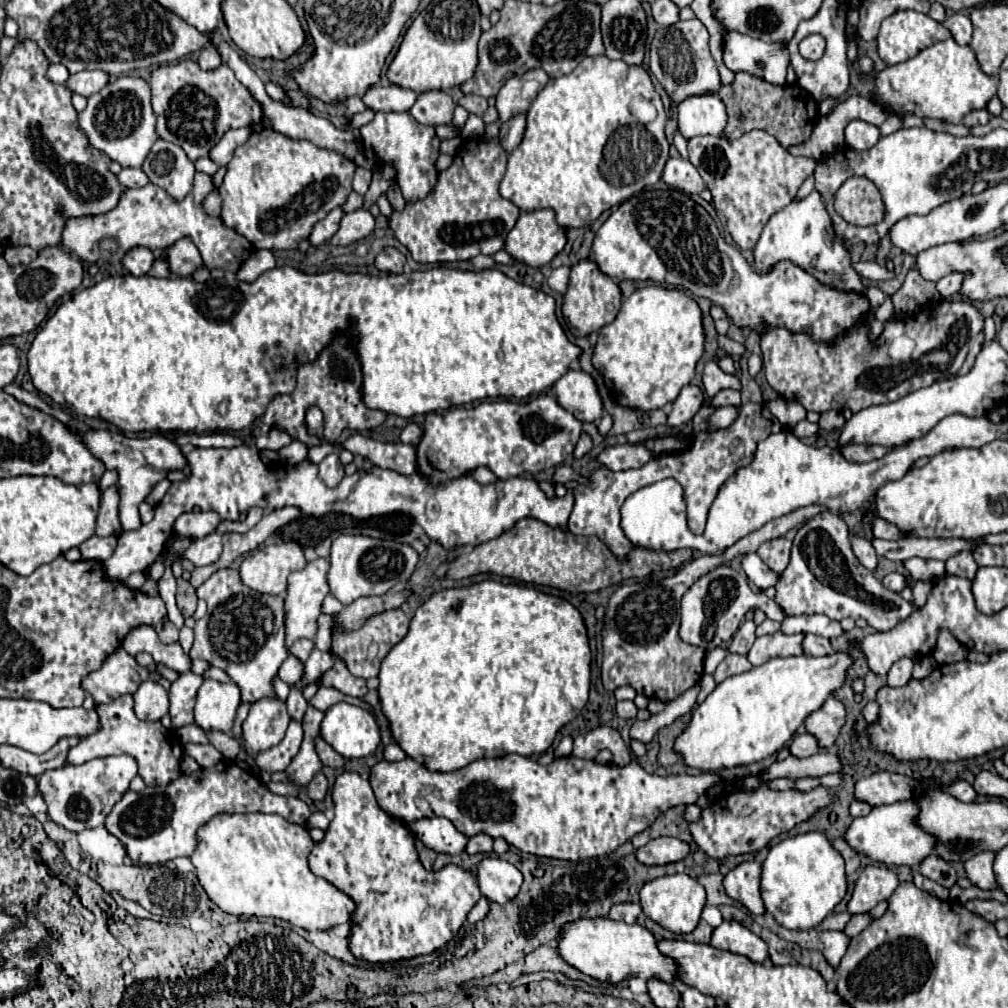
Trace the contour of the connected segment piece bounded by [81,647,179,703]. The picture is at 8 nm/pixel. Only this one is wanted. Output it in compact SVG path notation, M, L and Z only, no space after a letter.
M117 647L101 665L101 669L83 677L81 687L95 699L95 703L111 703L119 695L135 693L139 683L165 675L169 681L175 681L179 675L163 665L157 665L157 671L141 667L135 657L131 657L123 647Z

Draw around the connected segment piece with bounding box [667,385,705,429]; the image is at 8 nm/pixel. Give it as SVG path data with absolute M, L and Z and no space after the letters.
M695 385L683 387L679 397L673 401L673 411L667 419L667 427L675 429L675 427L681 427L683 423L691 421L693 415L701 409L703 401L705 401L705 397L699 387L695 387Z

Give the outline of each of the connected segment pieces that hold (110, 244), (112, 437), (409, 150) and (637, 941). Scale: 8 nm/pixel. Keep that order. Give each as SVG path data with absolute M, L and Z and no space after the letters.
M195 173L195 183L191 193L183 201L175 201L167 191L159 189L157 185L145 185L141 189L129 189L121 195L119 205L97 217L79 217L69 219L63 231L63 247L69 247L75 251L83 261L95 263L95 261L109 261L117 263L123 259L123 255L133 247L149 247L165 249L179 241L181 237L189 237L201 257L203 265L207 269L225 269L229 273L237 273L241 265L251 257L253 245L233 229L227 229L221 219L209 217L203 209L203 199L215 189L213 177L205 173Z
M69 427L69 429L81 437L81 441L87 445L87 449L93 453L93 457L103 461L103 465L109 471L117 471L117 483L115 485L119 489L119 519L121 519L121 527L125 531L137 529L141 525L139 503L145 501L145 497L149 495L153 485L157 481L165 479L165 475L169 471L177 471L177 469L183 469L187 465L181 449L171 439L167 439L163 435L129 439L123 433L113 433L107 429L91 429L85 433L81 433L73 427Z
M377 113L371 123L361 127L361 139L363 139L363 145L367 149L373 149L383 163L393 163L395 165L395 169L397 169L397 183L399 183L407 203L413 203L413 201L425 197L431 191L431 187L437 181L435 159L439 155L439 137L435 135L433 127L417 123L409 113Z
M579 919L575 923L567 923L563 927L563 935L559 941L559 955L583 971L589 977L609 983L623 983L631 977L641 979L661 979L665 983L675 983L679 979L679 965L675 959L663 955L659 951L659 939L643 925L627 925L623 921L611 919Z

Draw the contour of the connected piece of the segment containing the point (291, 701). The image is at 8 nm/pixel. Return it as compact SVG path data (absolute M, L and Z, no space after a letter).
M293 685L291 693L287 697L287 711L289 711L291 719L301 721L301 717L305 715L305 709L307 709L307 701L305 701L303 693L301 693L301 689L297 685Z

